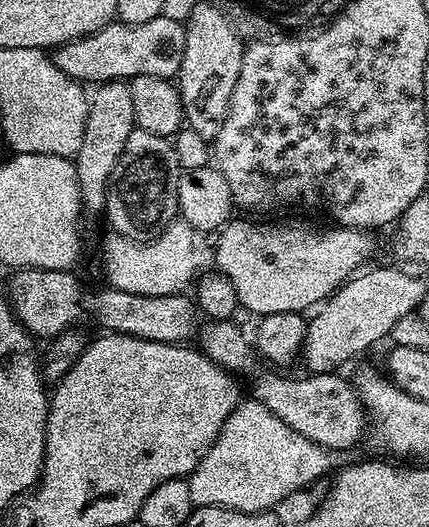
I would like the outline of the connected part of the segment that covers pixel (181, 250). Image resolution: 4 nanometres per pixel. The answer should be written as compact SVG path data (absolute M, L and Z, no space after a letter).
M183 219L172 220L159 234L148 244L135 244L132 240L116 234L109 234L105 245L101 248L101 264L105 267L104 283L115 290L123 290L127 294L139 294L140 296L175 296L186 291L185 287L192 285L198 279L197 267L201 264L203 253L196 248L194 237L197 229L193 228Z

